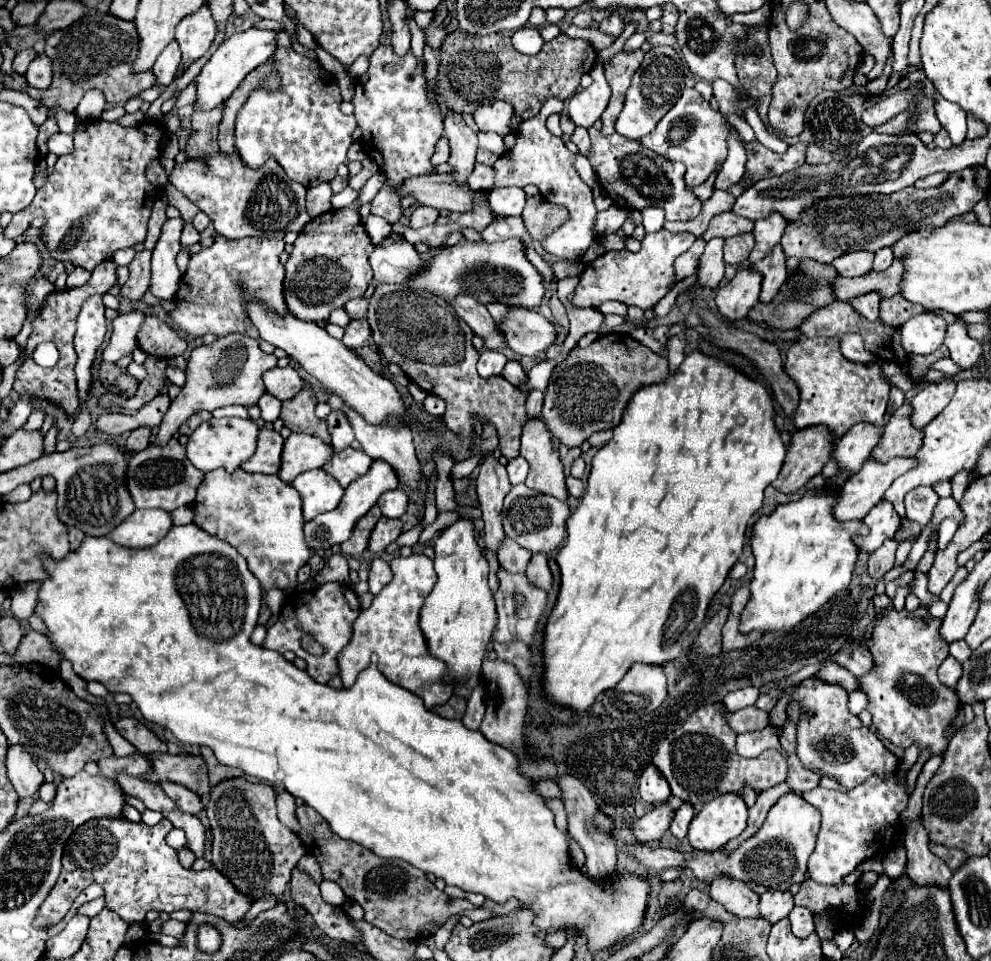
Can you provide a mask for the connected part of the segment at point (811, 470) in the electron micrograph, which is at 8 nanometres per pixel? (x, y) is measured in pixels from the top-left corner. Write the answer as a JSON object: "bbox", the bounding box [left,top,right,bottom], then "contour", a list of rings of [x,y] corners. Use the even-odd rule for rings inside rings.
{"bbox":[773,426,837,494],"contour":[[[809,426],[797,430],[791,438],[791,448],[787,450],[785,464],[773,486],[785,494],[797,492],[831,460],[835,442],[837,438],[827,432],[825,426]]]}

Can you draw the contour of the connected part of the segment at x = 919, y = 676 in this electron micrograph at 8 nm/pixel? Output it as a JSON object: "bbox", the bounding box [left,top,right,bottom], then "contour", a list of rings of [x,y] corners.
{"bbox":[859,606,961,754],"contour":[[[919,606],[913,612],[907,610],[887,610],[879,614],[873,622],[873,632],[871,632],[871,656],[873,656],[873,668],[865,676],[859,678],[859,690],[867,694],[869,704],[867,712],[873,716],[873,726],[875,730],[885,736],[889,742],[895,746],[907,748],[913,742],[917,742],[921,748],[931,748],[933,754],[941,754],[947,746],[947,740],[951,736],[945,734],[945,728],[951,724],[955,718],[961,702],[955,694],[953,688],[947,688],[939,684],[937,680],[937,666],[949,656],[949,644],[941,638],[939,634],[941,620],[933,618],[925,606]]]}

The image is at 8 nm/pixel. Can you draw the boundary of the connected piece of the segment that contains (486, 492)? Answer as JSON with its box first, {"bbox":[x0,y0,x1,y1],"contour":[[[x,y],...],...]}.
{"bbox":[475,452,511,554],"contour":[[[491,452],[481,462],[475,488],[481,502],[479,508],[483,512],[483,522],[485,522],[483,542],[489,552],[497,554],[501,542],[505,540],[505,532],[501,528],[501,506],[503,506],[503,498],[511,490],[511,484],[507,480],[505,466],[501,466]]]}

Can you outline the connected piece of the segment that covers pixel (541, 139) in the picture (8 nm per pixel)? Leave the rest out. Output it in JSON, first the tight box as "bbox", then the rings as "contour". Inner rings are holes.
{"bbox":[493,98,599,260],"contour":[[[551,98],[543,104],[541,112],[535,118],[525,120],[519,126],[517,144],[511,150],[507,150],[505,154],[501,154],[497,158],[497,162],[493,164],[493,168],[495,168],[495,188],[501,188],[501,186],[519,186],[519,188],[523,188],[527,184],[533,184],[533,186],[539,188],[539,192],[547,200],[567,206],[567,210],[569,210],[567,224],[563,224],[557,232],[553,232],[543,242],[543,248],[549,254],[553,254],[561,260],[577,260],[589,250],[589,246],[595,242],[595,238],[599,238],[599,234],[595,230],[597,208],[595,208],[595,202],[593,202],[591,188],[579,178],[579,174],[571,166],[571,162],[575,158],[573,152],[569,152],[565,148],[563,140],[553,136],[545,126],[545,120],[549,118],[549,114],[561,112],[561,110],[563,110],[563,102]]]}

